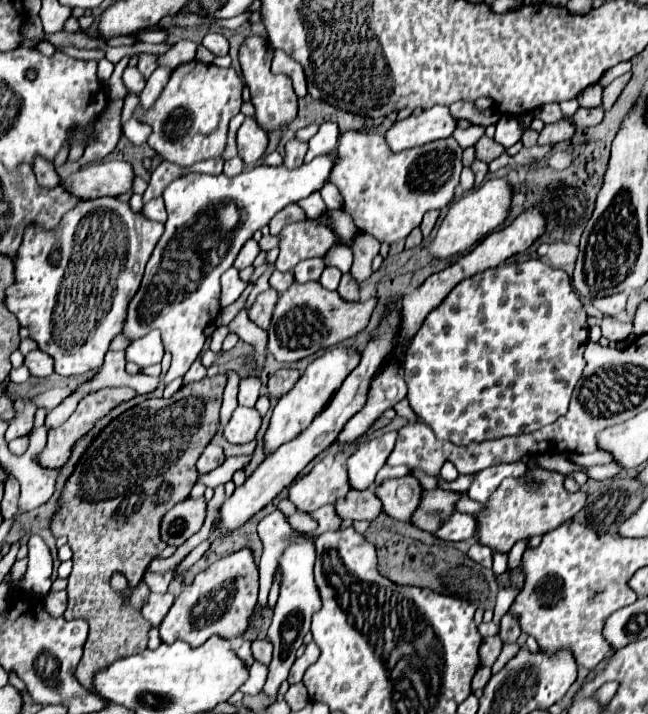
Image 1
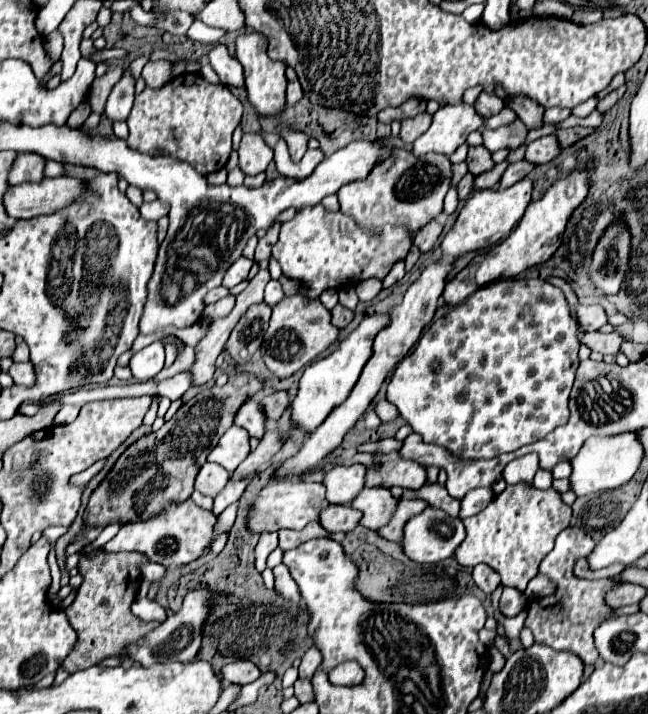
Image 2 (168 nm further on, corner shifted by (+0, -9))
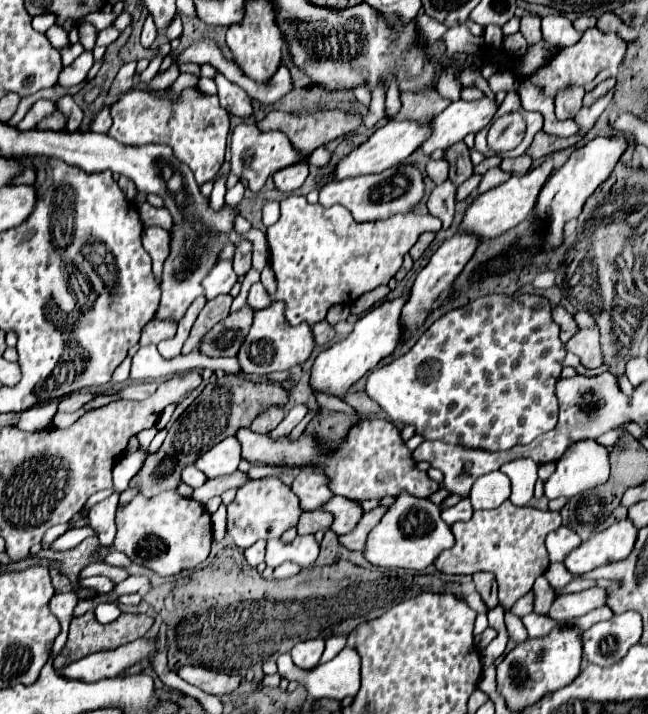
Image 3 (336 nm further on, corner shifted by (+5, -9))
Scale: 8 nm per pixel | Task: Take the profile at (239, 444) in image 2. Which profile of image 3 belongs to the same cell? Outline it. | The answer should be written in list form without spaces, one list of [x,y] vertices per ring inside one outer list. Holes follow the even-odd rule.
[[[226,437],[222,443],[218,443],[208,453],[204,453],[194,461],[194,465],[208,479],[234,473],[238,469],[238,463],[240,463],[240,443],[234,437]]]

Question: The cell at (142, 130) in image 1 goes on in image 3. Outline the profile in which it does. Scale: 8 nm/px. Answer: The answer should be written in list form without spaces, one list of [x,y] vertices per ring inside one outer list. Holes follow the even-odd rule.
[[[100,109],[92,117],[92,121],[90,121],[90,131],[94,131],[94,133],[106,133],[110,129],[110,125],[112,125],[112,119],[110,119],[108,109]]]

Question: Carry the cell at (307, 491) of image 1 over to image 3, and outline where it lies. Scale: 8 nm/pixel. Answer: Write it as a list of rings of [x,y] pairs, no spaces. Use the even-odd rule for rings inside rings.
[[[258,479],[252,483],[246,483],[238,489],[234,501],[228,505],[228,517],[226,517],[226,535],[232,539],[232,543],[240,549],[248,549],[258,539],[274,539],[280,537],[288,527],[294,527],[300,509],[298,509],[296,495],[288,485],[284,485],[280,479]]]

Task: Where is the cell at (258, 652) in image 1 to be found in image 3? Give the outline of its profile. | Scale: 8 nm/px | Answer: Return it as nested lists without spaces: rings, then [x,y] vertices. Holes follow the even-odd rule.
[[[192,665],[178,667],[176,675],[182,677],[186,683],[196,685],[204,693],[212,693],[212,695],[230,693],[240,685],[240,677],[228,677],[228,675],[212,673],[210,669],[200,669],[200,667],[192,667]]]

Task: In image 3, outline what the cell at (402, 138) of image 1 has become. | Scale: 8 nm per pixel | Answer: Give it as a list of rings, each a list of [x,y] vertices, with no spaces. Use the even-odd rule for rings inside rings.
[[[482,97],[478,101],[462,101],[460,99],[460,101],[450,103],[438,117],[434,117],[434,121],[432,121],[432,135],[424,141],[422,151],[426,155],[430,155],[436,149],[448,149],[448,145],[454,145],[454,143],[462,141],[468,133],[478,133],[480,129],[484,129],[492,121],[496,111],[498,111],[496,99],[488,99],[488,97]]]

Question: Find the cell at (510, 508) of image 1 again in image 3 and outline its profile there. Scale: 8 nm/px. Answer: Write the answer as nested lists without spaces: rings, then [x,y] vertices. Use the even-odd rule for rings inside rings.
[[[504,501],[498,509],[474,511],[472,519],[466,523],[454,523],[454,547],[442,551],[434,565],[446,575],[472,575],[478,571],[494,573],[498,581],[498,601],[502,607],[510,609],[522,595],[526,595],[536,577],[548,569],[548,553],[544,539],[550,531],[562,525],[562,517],[556,511],[538,511],[532,507],[516,507]]]

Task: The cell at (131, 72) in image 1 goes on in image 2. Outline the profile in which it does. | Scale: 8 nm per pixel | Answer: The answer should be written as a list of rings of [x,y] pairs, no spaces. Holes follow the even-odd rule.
[[[155,61],[155,63],[147,63],[143,67],[143,79],[145,85],[151,89],[159,89],[161,85],[165,85],[167,81],[171,81],[171,73],[169,73],[169,63],[167,61]]]

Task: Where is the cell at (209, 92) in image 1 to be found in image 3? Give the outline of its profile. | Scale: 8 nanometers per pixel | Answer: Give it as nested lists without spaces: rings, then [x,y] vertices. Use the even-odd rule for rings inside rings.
[[[186,89],[180,101],[170,103],[168,99],[158,99],[144,91],[134,91],[124,95],[116,105],[110,107],[112,127],[108,135],[124,145],[146,145],[146,143],[168,143],[172,145],[176,157],[184,161],[198,185],[212,181],[224,163],[226,139],[230,131],[228,111],[220,107],[218,97],[210,97],[202,91]]]

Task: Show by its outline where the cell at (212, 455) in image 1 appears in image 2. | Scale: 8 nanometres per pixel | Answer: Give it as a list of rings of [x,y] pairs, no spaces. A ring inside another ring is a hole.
[[[205,463],[197,475],[195,489],[201,491],[203,495],[217,497],[227,485],[227,481],[229,481],[229,471],[225,471],[225,467],[217,463]]]

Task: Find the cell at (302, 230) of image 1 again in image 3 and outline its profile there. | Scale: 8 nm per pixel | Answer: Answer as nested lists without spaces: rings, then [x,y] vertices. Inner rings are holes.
[[[288,195],[284,201],[280,201],[282,217],[278,223],[268,227],[268,245],[270,245],[270,267],[276,273],[276,293],[270,295],[272,301],[282,301],[286,305],[284,317],[290,325],[308,323],[310,327],[320,323],[328,309],[332,305],[352,305],[360,295],[380,287],[388,285],[388,281],[396,275],[396,271],[402,265],[404,255],[412,249],[412,245],[418,241],[418,237],[426,231],[440,231],[440,221],[428,215],[428,221],[420,221],[420,213],[408,211],[408,213],[396,213],[388,219],[380,221],[368,221],[368,223],[356,223],[348,209],[342,205],[322,207],[322,205],[308,205],[304,197],[300,195]]]

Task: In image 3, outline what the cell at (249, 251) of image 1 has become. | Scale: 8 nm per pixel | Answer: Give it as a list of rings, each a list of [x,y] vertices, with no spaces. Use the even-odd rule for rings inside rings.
[[[220,261],[214,265],[214,269],[204,277],[202,287],[204,287],[204,297],[206,299],[214,299],[218,295],[230,293],[232,285],[236,283],[236,273],[232,269],[230,261]]]

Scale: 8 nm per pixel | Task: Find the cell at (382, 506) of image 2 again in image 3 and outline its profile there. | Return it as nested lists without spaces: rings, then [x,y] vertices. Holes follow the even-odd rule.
[[[332,497],[320,509],[334,515],[330,531],[334,531],[336,535],[344,535],[344,533],[352,531],[356,527],[356,521],[360,521],[360,513],[362,513],[362,509],[360,509],[360,505],[356,505],[356,501],[344,501],[344,497]]]

